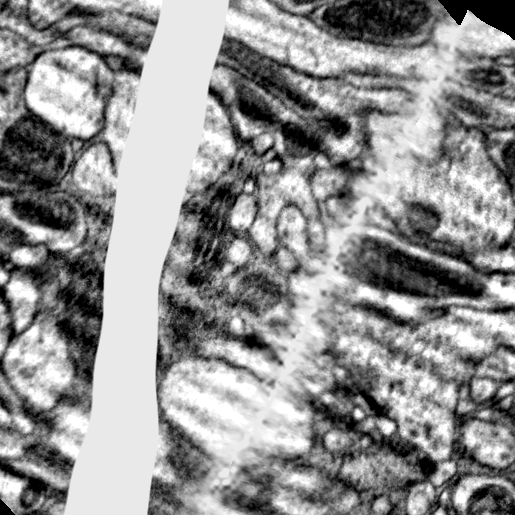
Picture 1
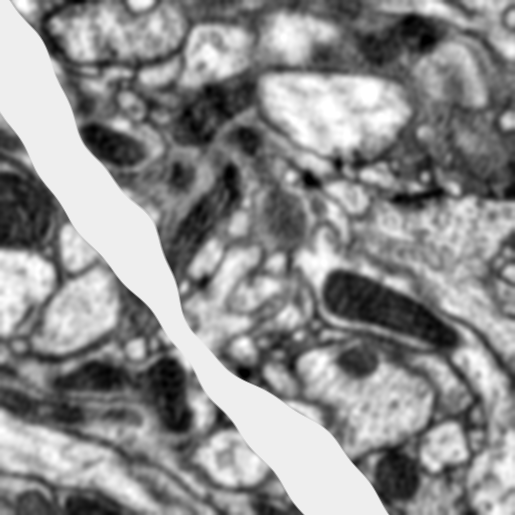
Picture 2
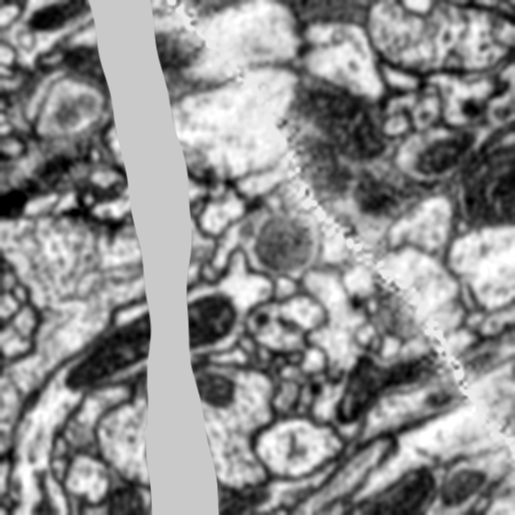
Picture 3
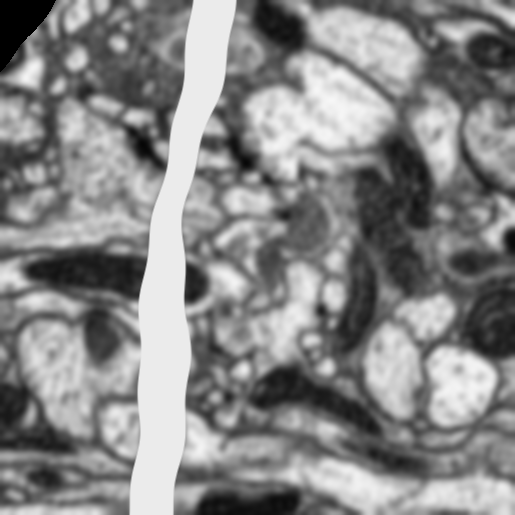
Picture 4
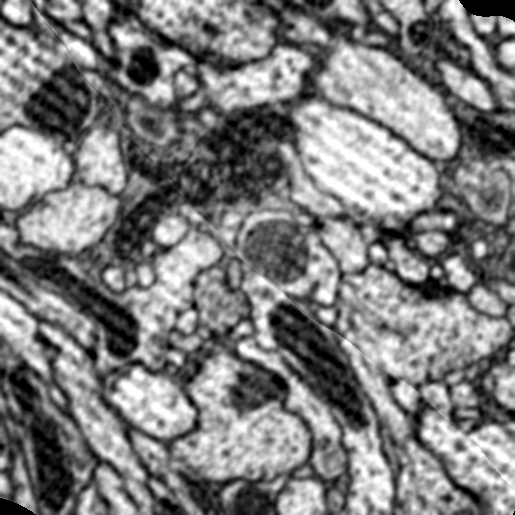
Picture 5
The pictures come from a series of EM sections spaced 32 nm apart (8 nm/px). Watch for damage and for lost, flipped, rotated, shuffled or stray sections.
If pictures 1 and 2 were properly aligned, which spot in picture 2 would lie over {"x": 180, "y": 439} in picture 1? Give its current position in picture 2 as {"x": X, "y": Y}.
{"x": 311, "y": 65}

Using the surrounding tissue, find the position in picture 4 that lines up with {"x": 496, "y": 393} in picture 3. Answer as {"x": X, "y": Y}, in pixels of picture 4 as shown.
{"x": 396, "y": 496}

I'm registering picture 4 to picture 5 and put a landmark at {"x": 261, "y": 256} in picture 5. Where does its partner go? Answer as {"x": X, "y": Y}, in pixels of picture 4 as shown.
{"x": 302, "y": 238}

